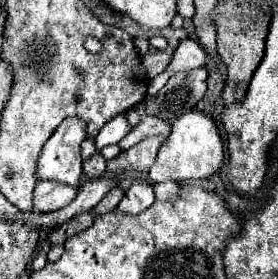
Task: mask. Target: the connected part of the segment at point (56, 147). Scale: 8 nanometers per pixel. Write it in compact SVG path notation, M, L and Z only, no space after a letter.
M81 117L63 119L63 123L55 129L55 133L49 137L49 141L45 143L41 151L37 177L39 179L57 179L59 183L69 183L77 187L81 179L81 143L85 137L87 137L87 125Z

